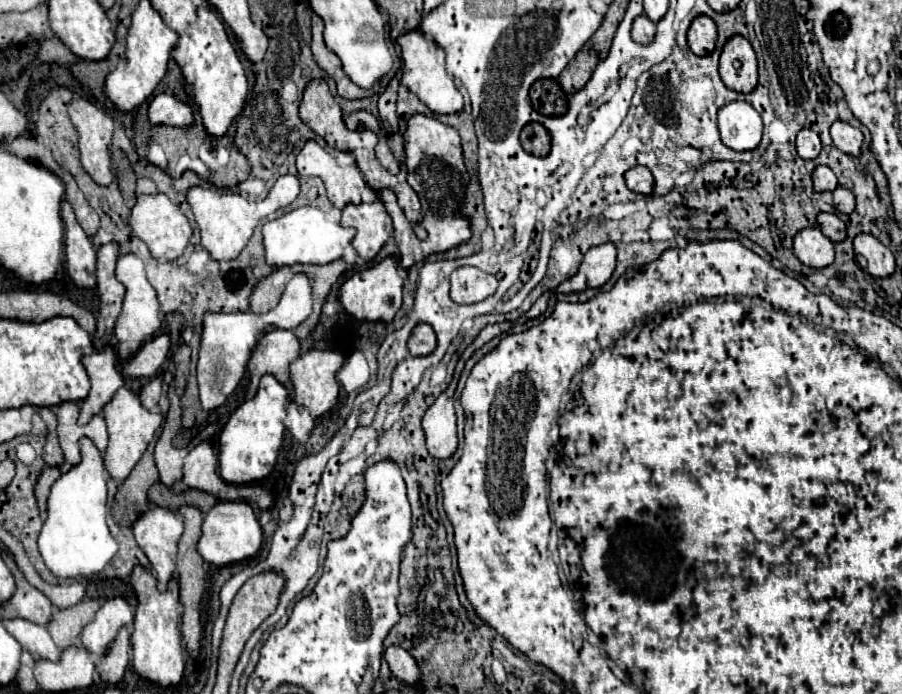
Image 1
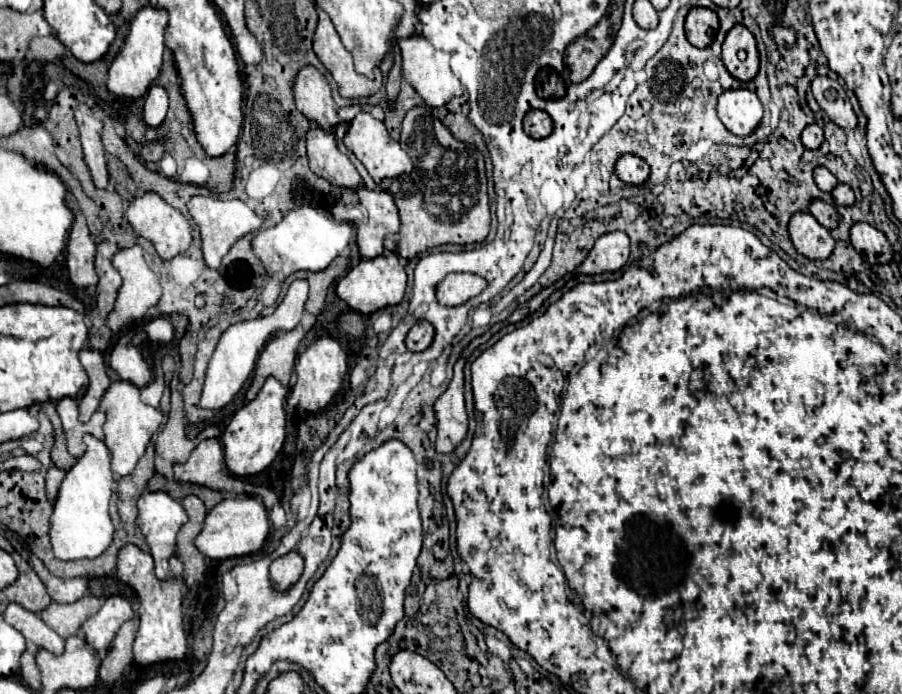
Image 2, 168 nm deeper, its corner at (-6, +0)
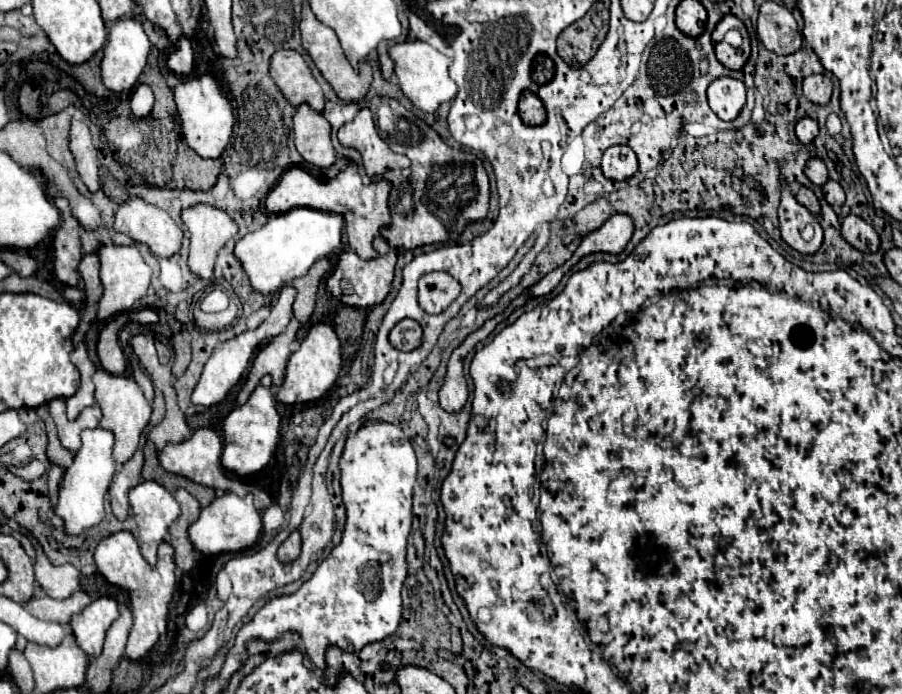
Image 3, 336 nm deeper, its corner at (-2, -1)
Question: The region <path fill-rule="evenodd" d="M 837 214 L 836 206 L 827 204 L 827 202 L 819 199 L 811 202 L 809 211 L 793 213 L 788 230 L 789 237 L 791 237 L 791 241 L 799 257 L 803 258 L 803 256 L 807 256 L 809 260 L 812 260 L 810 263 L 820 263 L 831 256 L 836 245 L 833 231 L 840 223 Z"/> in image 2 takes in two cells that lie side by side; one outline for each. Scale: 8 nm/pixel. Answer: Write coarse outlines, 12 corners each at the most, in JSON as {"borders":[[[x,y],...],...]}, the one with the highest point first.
{"borders":[[[813,200],[809,212],[827,230],[839,226],[836,206]],[[809,211],[793,213],[788,230],[799,257],[825,261],[833,232]]]}

